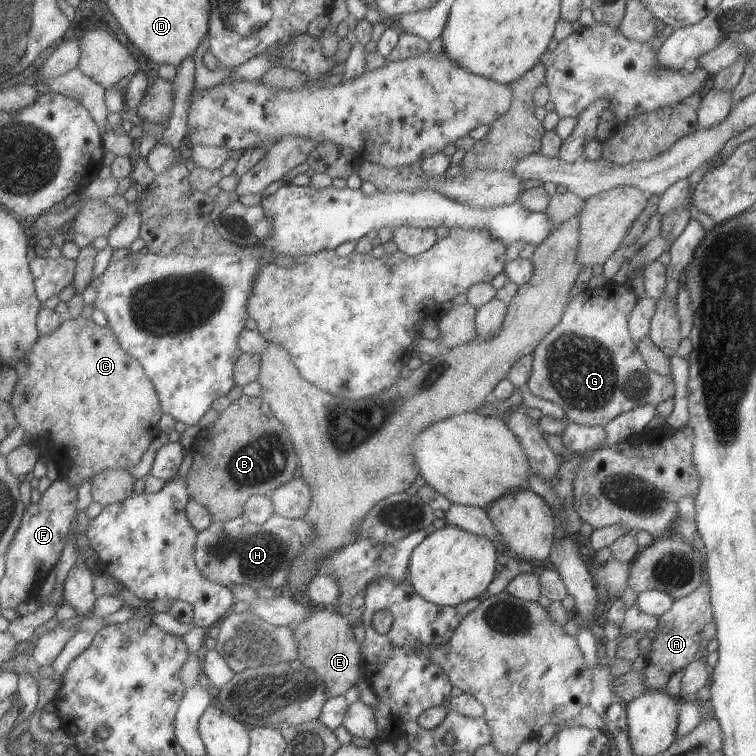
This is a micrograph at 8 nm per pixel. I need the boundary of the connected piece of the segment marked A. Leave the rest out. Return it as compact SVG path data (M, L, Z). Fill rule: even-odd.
M702 582L687 596L674 600L671 608L658 616L658 621L658 633L651 639L650 651L643 656L646 665L655 664L659 670L671 676L691 661L704 659L705 648L699 645L701 638L698 633L705 624L712 621L708 583Z

